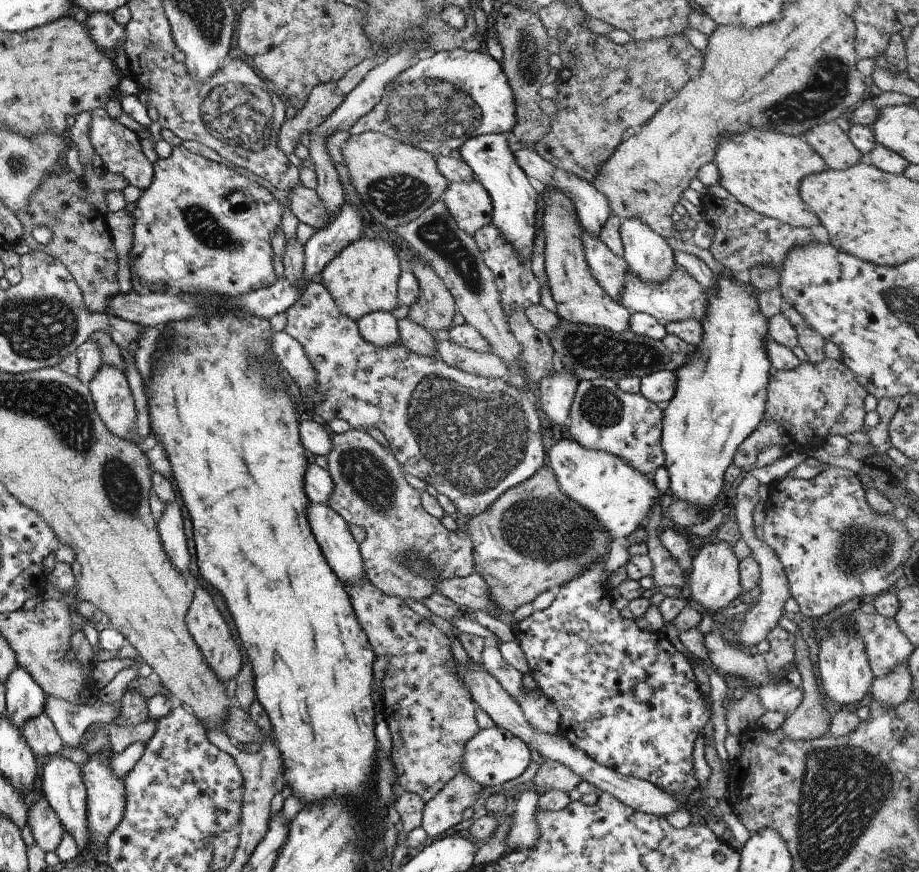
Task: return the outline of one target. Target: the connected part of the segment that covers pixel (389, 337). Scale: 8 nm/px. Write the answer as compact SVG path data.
M370 312L357 322L360 336L372 346L386 348L392 344L400 344L398 320L389 312Z

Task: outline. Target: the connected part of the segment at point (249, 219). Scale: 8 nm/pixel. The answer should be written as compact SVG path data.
M179 145L172 147L172 153L166 159L158 159L153 164L153 177L150 186L143 192L142 196L136 201L134 210L134 240L132 241L132 250L129 252L129 258L132 258L132 268L134 276L140 280L140 286L146 292L170 294L188 293L192 290L202 290L202 292L216 292L216 294L229 295L230 297L242 296L256 292L260 288L272 286L276 282L276 271L274 270L274 250L272 248L272 234L276 228L282 230L282 207L280 202L272 195L272 192L264 186L241 176L234 172L232 168L221 165L216 161L209 160L202 155L194 154L184 146Z

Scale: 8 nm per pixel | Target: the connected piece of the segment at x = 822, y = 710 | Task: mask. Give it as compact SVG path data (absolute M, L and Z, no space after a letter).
M798 636L795 642L795 663L801 674L804 696L798 708L789 713L780 726L790 740L807 742L828 734L830 730L832 716L826 709L826 697L816 681L809 655L806 640Z

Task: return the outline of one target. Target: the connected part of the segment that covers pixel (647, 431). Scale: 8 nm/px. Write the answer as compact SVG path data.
M606 377L581 380L569 415L567 432L580 446L620 456L642 474L652 474L665 466L661 444L663 408L644 398L641 393L624 392L615 380Z

